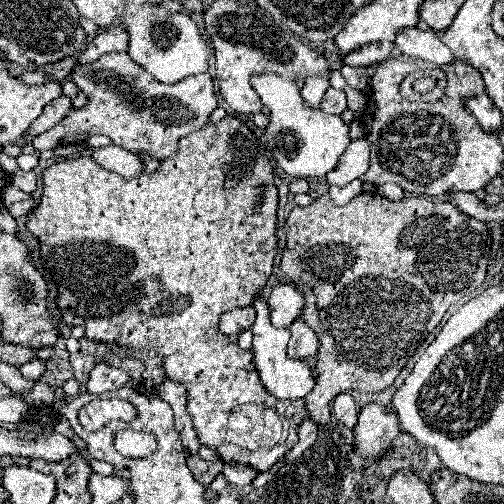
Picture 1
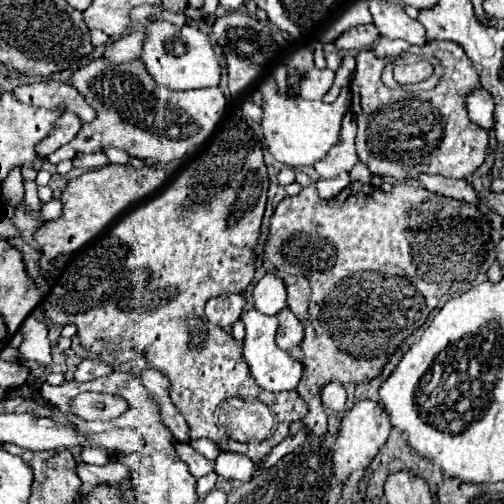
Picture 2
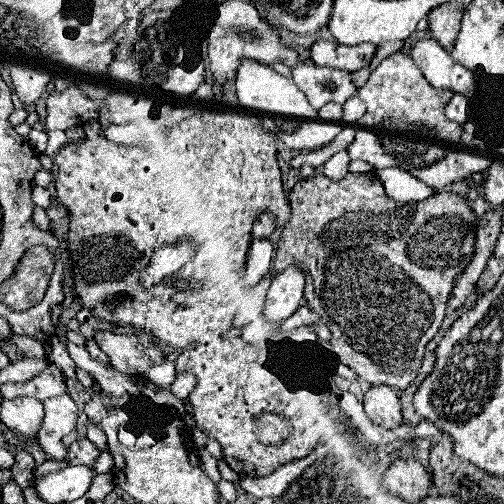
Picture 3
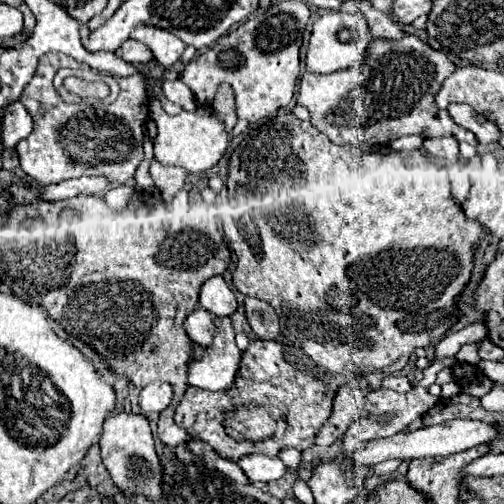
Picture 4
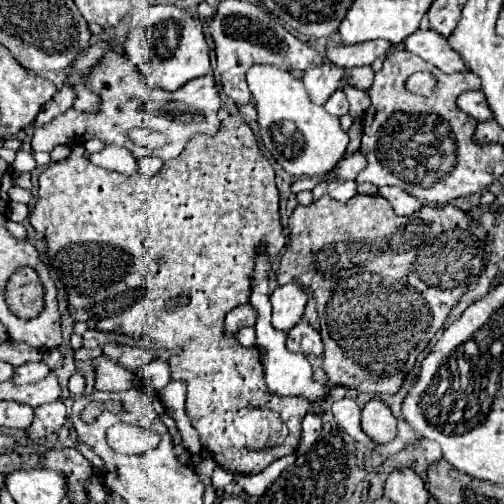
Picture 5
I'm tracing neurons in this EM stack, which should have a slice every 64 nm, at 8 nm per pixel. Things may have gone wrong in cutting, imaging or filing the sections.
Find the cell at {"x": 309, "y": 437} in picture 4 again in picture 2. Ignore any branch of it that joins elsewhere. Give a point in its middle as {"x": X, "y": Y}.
{"x": 130, "y": 237}

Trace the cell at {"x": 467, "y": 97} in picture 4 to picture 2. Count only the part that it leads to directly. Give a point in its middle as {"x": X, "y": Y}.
{"x": 47, "y": 94}

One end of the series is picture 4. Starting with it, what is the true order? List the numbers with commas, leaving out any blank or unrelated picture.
4, 2, 1, 5, 3

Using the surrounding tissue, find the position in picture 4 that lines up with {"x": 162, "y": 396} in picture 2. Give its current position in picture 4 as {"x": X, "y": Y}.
{"x": 333, "y": 406}

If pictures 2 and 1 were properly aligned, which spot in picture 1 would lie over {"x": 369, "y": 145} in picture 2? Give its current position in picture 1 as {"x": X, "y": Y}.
{"x": 382, "y": 157}

